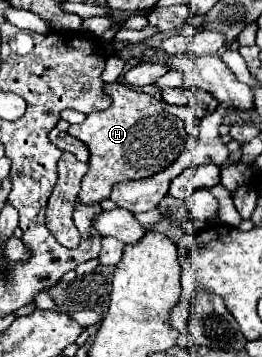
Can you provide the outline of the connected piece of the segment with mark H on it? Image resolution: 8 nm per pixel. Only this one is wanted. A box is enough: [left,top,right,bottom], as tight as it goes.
[68,84,186,204]

